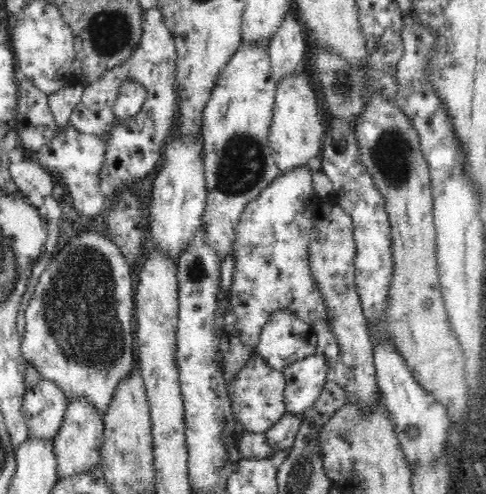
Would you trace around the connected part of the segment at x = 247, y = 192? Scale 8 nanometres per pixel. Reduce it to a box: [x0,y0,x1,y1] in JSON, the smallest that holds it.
[202,39,280,264]

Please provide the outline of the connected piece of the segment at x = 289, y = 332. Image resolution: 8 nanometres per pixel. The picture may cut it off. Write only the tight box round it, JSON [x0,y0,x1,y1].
[255,311,317,371]

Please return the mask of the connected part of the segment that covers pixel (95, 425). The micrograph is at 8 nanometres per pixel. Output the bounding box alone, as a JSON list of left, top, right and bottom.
[53,397,104,477]

